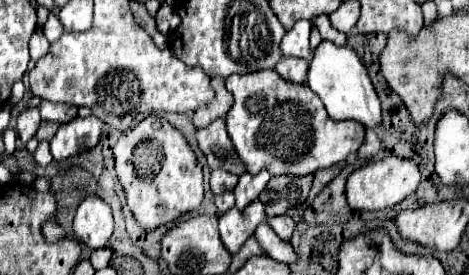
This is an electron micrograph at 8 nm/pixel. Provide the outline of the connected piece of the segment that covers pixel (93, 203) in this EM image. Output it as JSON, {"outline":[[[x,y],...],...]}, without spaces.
{"outline":[[[97,195],[85,197],[77,207],[73,231],[77,239],[91,249],[107,247],[107,241],[113,233],[113,217],[109,205]]]}

